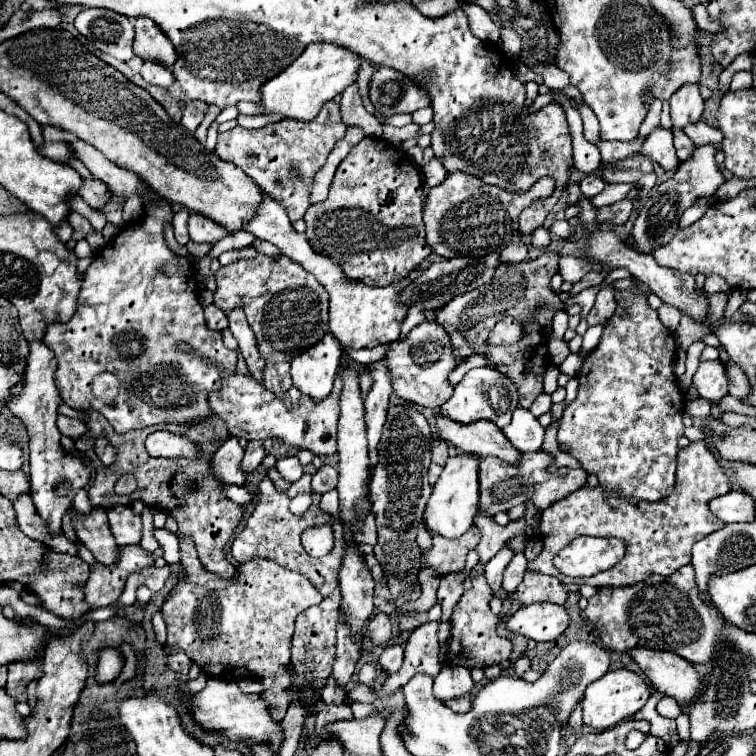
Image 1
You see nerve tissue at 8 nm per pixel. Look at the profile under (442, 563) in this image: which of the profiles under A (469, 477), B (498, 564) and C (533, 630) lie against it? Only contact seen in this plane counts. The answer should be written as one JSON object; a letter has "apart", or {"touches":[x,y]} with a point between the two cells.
{"A":{"touches":[455,537]},"B":"apart","C":"apart"}

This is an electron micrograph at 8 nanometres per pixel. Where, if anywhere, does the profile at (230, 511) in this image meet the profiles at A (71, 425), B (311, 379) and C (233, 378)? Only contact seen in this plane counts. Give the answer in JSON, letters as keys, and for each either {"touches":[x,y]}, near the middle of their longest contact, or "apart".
{"A":{"touches":[86,430]},"B":"apart","C":{"touches":[222,421]}}

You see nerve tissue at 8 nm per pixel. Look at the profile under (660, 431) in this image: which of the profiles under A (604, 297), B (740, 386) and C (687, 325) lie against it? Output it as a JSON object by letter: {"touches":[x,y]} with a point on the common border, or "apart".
{"A":{"touches":[615,307]},"B":"apart","C":{"touches":[675,339]}}

